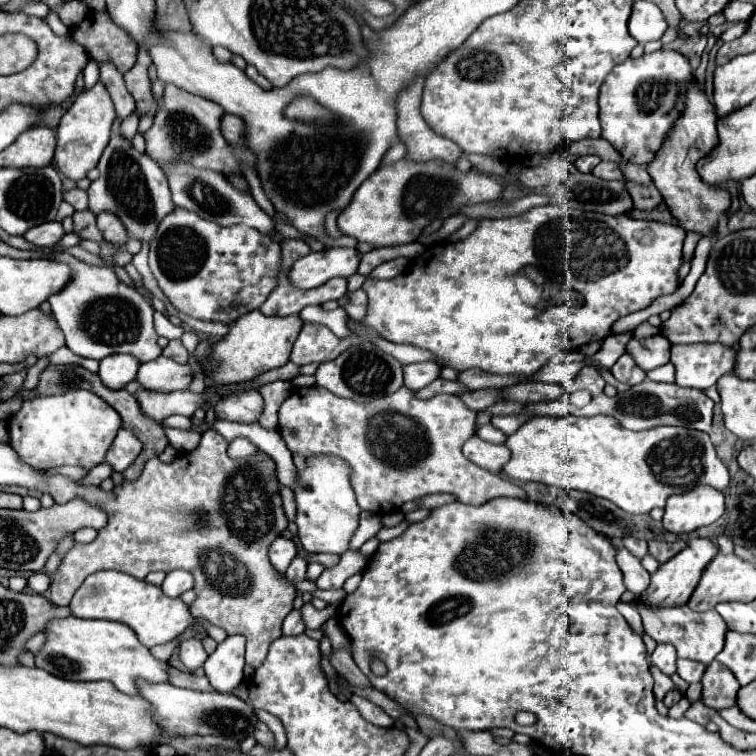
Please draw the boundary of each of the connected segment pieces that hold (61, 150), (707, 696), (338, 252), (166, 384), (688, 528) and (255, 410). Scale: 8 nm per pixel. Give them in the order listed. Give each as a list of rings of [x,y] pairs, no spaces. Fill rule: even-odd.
[[[97,83],[93,89],[83,91],[81,95],[77,95],[77,99],[69,107],[69,111],[61,117],[61,123],[57,127],[55,163],[65,177],[69,177],[73,181],[79,181],[87,175],[89,169],[93,169],[97,165],[105,145],[109,143],[109,133],[111,133],[113,119],[115,119],[113,101],[111,101],[103,83]]]
[[[713,661],[711,665],[707,665],[701,685],[703,685],[701,701],[711,709],[721,711],[737,705],[737,691],[741,685],[733,677],[733,673],[725,669],[719,661]]]
[[[329,247],[297,259],[289,269],[289,281],[297,289],[313,289],[333,277],[351,277],[357,273],[357,267],[359,257],[355,249]]]
[[[157,357],[157,361],[149,361],[139,367],[137,381],[143,385],[143,389],[151,391],[177,391],[177,389],[187,389],[193,381],[195,371],[191,365],[179,365],[177,361],[171,361],[167,357]]]
[[[697,485],[687,493],[669,497],[663,515],[663,527],[671,533],[693,533],[699,527],[715,523],[725,511],[725,497],[721,491]]]
[[[259,391],[229,393],[229,397],[221,397],[221,401],[217,401],[213,409],[217,419],[255,423],[263,411],[263,397],[259,395]]]

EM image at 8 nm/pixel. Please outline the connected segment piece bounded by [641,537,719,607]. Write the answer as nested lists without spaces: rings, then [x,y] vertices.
[[[695,537],[687,543],[687,547],[677,553],[673,559],[669,559],[667,563],[663,563],[653,575],[651,575],[651,585],[649,589],[643,593],[643,603],[649,607],[679,607],[685,605],[689,601],[689,597],[693,595],[703,571],[707,569],[709,561],[719,553],[719,547],[711,541],[711,539],[703,539],[703,537]]]

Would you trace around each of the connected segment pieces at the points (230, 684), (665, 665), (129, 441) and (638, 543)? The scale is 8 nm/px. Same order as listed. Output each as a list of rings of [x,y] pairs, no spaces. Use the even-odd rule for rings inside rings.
[[[231,635],[203,663],[205,677],[219,693],[231,693],[243,681],[245,637]]]
[[[659,643],[651,655],[651,663],[655,667],[661,669],[661,673],[665,675],[673,675],[675,673],[675,661],[677,661],[677,655],[675,655],[675,649],[673,645],[665,645],[665,643]]]
[[[119,429],[113,445],[107,451],[105,463],[113,467],[113,471],[123,473],[141,453],[141,441],[129,429]]]
[[[623,537],[623,545],[635,555],[635,557],[645,557],[647,555],[647,541],[635,539],[635,537]]]

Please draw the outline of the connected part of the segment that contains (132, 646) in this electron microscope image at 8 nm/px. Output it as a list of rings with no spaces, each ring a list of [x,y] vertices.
[[[69,615],[65,619],[53,619],[43,633],[45,645],[35,653],[35,667],[53,673],[55,677],[75,681],[111,681],[125,695],[137,695],[135,679],[139,677],[149,683],[163,683],[169,679],[169,663],[157,661],[151,651],[139,643],[133,629],[121,623],[77,619]]]

